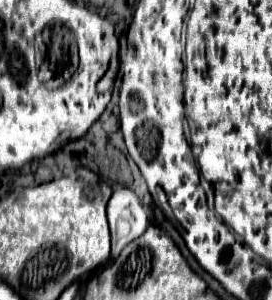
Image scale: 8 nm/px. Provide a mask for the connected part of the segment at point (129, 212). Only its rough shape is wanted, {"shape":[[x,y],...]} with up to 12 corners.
{"shape":[[129,187],[113,189],[107,217],[111,259],[149,221]]}

